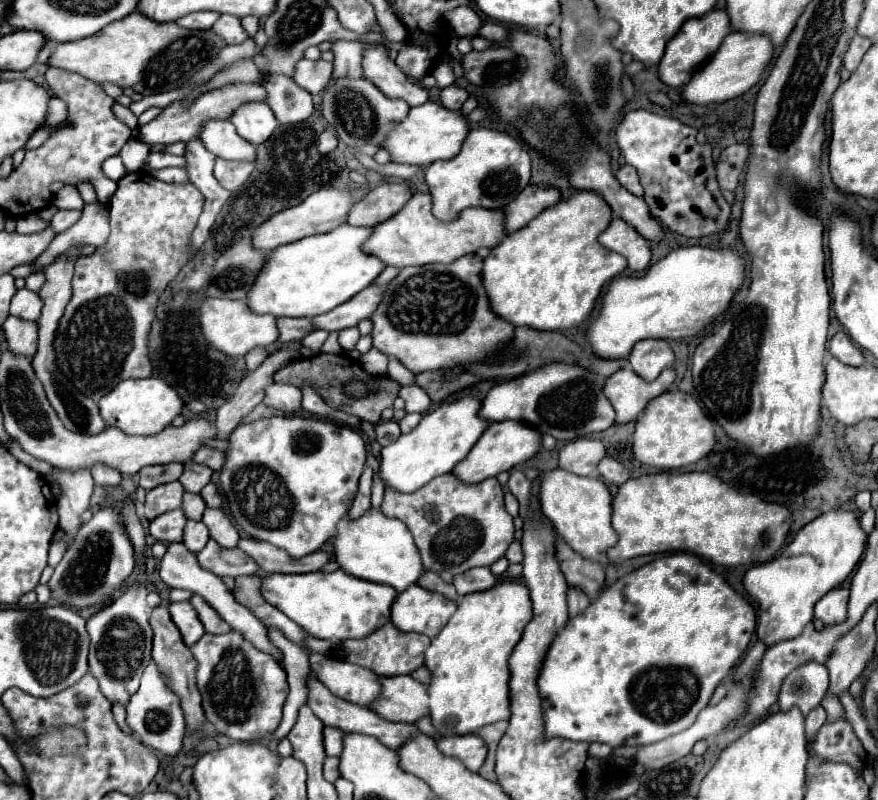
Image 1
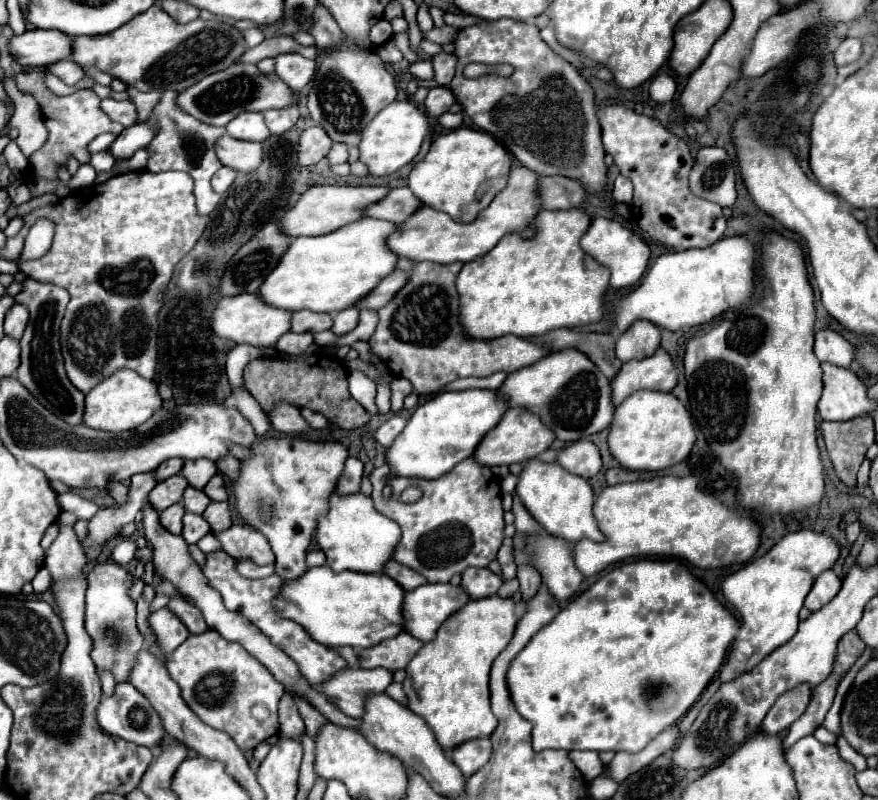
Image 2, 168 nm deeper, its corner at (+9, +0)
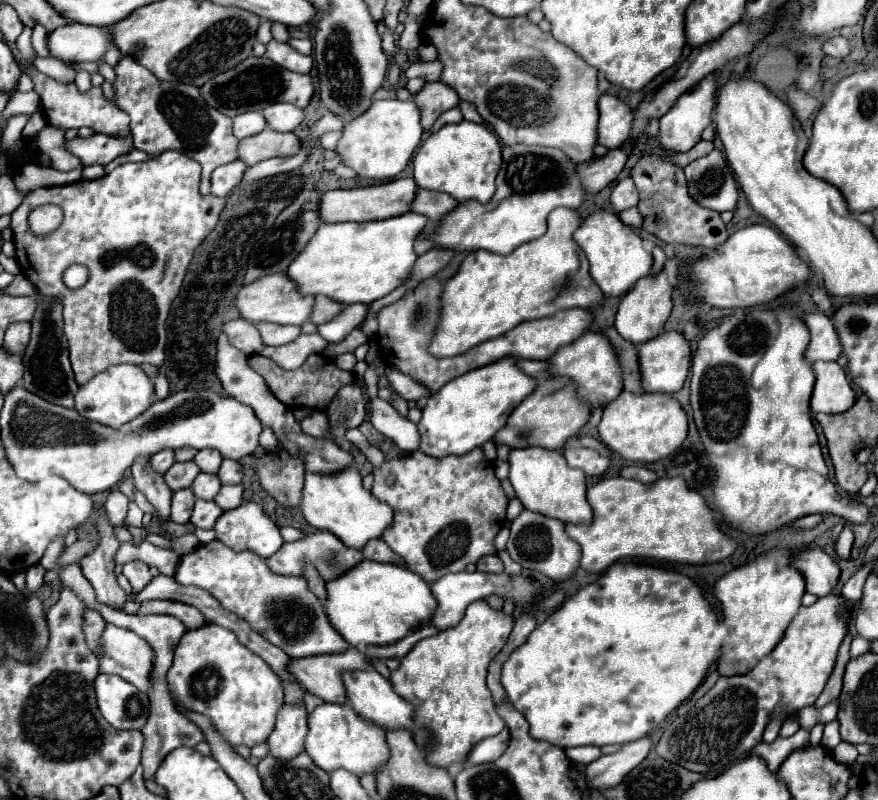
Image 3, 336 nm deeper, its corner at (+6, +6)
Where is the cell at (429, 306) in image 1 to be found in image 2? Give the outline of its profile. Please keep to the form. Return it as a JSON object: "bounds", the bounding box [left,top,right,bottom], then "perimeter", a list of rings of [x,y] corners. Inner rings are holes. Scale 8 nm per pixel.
{"bounds":[368,262,550,394],"perimeter":[[[418,262],[410,270],[410,282],[390,304],[378,310],[380,322],[374,336],[368,340],[374,354],[388,370],[394,376],[410,380],[420,394],[436,392],[456,378],[490,376],[500,370],[510,374],[550,354],[550,346],[528,342],[518,336],[502,336],[486,342],[464,338],[458,322],[458,292],[454,286],[460,268],[462,262]]]}

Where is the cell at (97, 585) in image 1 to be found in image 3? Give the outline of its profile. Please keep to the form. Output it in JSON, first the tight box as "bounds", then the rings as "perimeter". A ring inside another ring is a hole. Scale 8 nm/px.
{"bounds":[149,450,173,474],"perimeter":[[[161,450],[161,452],[157,452],[157,454],[153,454],[151,456],[151,460],[149,460],[149,466],[155,470],[155,472],[159,472],[159,474],[163,474],[163,472],[167,472],[171,466],[173,466],[173,450]]]}

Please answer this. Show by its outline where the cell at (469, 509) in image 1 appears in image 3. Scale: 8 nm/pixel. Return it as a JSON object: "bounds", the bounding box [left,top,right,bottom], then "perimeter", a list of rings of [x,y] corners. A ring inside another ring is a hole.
{"bounds":[371,448,509,584],"perimeter":[[[475,448],[473,452],[469,452],[465,456],[447,456],[441,460],[425,456],[423,452],[409,452],[409,454],[385,460],[381,466],[375,466],[373,478],[375,478],[373,488],[371,488],[373,496],[377,496],[377,500],[389,504],[395,512],[395,518],[393,518],[395,522],[385,530],[383,540],[425,582],[433,584],[435,580],[439,580],[445,574],[463,572],[467,564],[475,564],[481,556],[497,554],[493,540],[505,524],[505,510],[507,510],[509,498],[505,496],[501,482],[497,480],[495,472],[493,472],[493,464],[485,458],[481,448]],[[387,474],[397,476],[397,482],[389,488],[385,484]]]}

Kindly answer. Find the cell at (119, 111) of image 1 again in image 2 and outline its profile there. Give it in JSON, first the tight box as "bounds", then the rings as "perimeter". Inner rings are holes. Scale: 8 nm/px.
{"bounds":[88,133,116,154],"perimeter":[[[104,133],[97,136],[88,146],[91,154],[105,150],[115,140],[116,136],[110,133]]]}

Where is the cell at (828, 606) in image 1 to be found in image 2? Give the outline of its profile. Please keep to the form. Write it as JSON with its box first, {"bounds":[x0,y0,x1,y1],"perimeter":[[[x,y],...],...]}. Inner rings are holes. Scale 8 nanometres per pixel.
{"bounds":[804,568,842,612],"perimeter":[[[832,568],[826,570],[826,572],[822,572],[822,574],[816,578],[810,594],[806,596],[806,604],[804,604],[804,606],[806,606],[810,612],[820,610],[824,604],[828,604],[828,602],[840,592],[840,586],[842,586],[842,580],[838,578],[838,574],[836,574]]]}

